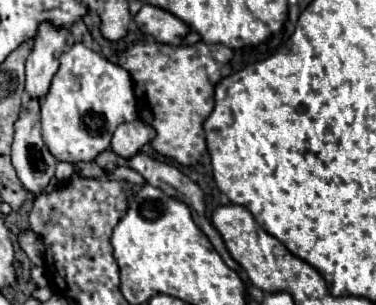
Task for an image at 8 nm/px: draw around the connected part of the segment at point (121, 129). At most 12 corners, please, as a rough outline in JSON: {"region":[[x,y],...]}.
{"region":[[142,120],[118,126],[112,150],[128,158],[152,138]]}

